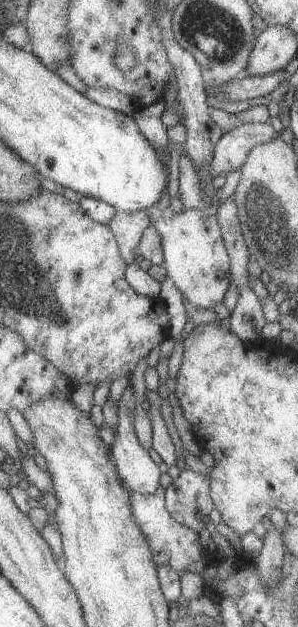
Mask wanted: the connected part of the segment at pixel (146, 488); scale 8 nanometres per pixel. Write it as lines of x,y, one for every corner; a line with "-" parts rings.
128,382
125,386
119,400
117,400
117,424
113,430
112,443
110,444
110,455
116,464
118,477
123,484
133,493
140,495
150,495
157,490
160,472
158,460
153,456
152,451
147,450
139,444
133,431
133,414
139,410
135,405
135,394
133,388

